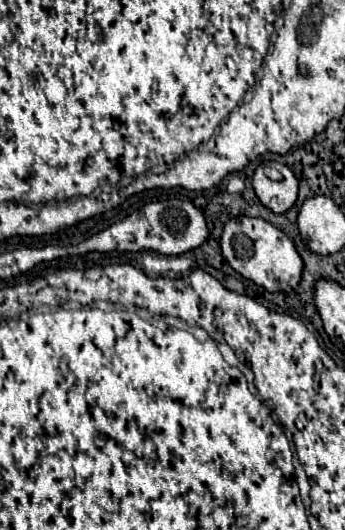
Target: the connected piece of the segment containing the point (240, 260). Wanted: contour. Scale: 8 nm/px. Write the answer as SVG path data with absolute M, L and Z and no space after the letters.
M241 216L229 220L221 232L221 254L229 262L229 266L239 272L243 278L253 280L265 290L293 290L301 282L303 262L295 250L295 244L287 238L285 232L275 228L263 218Z

